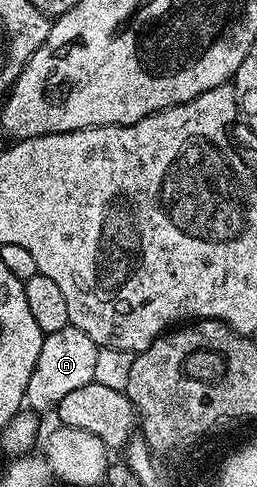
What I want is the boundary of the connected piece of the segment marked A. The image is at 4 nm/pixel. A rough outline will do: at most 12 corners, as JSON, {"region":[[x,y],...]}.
{"region":[[81,328],[46,335],[23,397],[43,416],[95,381],[100,346]]}

